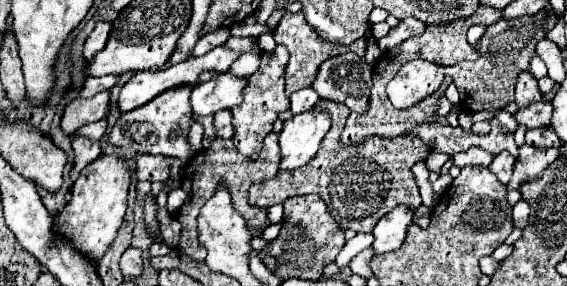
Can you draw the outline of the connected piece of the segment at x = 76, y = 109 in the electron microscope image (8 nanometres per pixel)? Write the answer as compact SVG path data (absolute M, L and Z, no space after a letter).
M102 91L90 99L74 99L72 103L68 103L60 119L62 131L70 135L72 131L76 131L86 123L104 119L108 113L108 99L110 99L108 91Z

